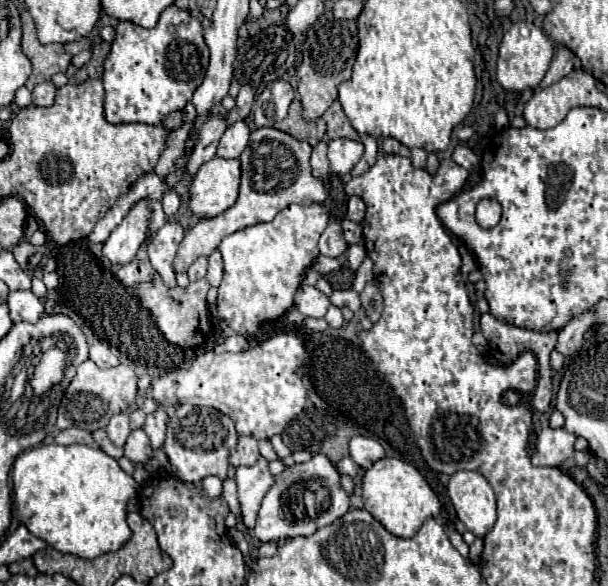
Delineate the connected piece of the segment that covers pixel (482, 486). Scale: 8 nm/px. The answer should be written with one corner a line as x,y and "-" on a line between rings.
460,470
446,486
458,518
474,536
484,536
496,520
496,496
480,472

